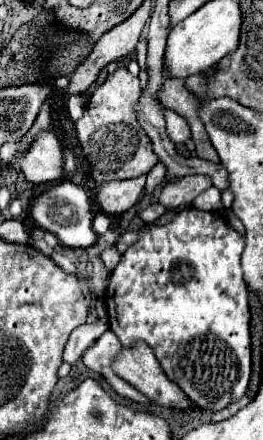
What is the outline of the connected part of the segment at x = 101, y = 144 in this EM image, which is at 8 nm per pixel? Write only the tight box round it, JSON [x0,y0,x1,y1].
[75,67,159,183]

